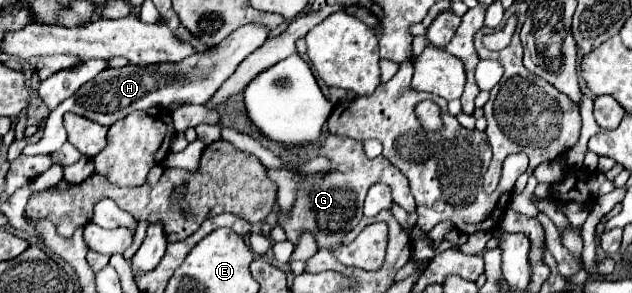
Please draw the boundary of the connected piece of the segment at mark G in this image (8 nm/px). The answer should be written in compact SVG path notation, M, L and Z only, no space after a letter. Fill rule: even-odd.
M327 135L327 139L321 145L321 155L331 159L331 169L323 177L313 177L307 183L303 183L303 187L297 193L297 201L295 201L295 207L293 207L289 219L279 215L279 223L283 225L287 239L293 245L299 245L299 239L303 233L311 233L315 237L319 249L329 247L333 251L333 255L337 257L343 247L343 243L341 243L343 235L347 231L351 231L363 217L361 209L363 209L365 195L367 195L369 187L375 183L385 183L391 187L395 203L401 207L407 207L409 213L415 209L415 201L409 191L407 177L383 157L369 159L365 155L363 143L349 139L349 137L341 137L341 135L339 137Z

